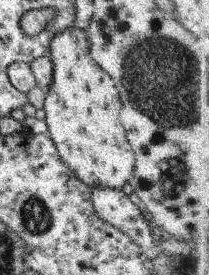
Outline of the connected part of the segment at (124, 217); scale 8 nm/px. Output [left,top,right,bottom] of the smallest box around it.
[91,187,155,255]

